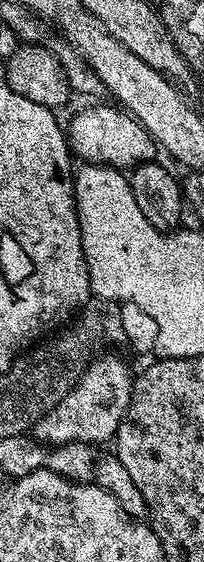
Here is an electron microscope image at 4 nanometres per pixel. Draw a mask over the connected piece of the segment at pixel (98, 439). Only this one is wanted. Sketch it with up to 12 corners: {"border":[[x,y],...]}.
{"border":[[92,358],[33,435],[44,445],[114,440],[133,371]]}

